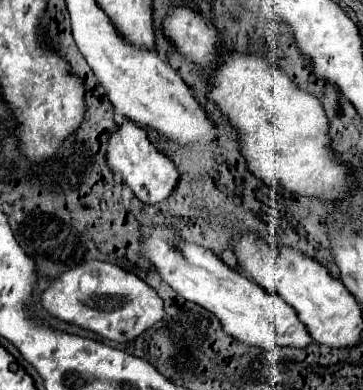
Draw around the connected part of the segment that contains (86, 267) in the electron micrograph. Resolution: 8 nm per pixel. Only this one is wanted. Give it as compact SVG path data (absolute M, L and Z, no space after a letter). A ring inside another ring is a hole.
M83 262L61 274L45 292L43 306L59 320L77 324L107 340L127 342L159 322L165 314L159 294L145 284L139 276L111 264L111 262Z

